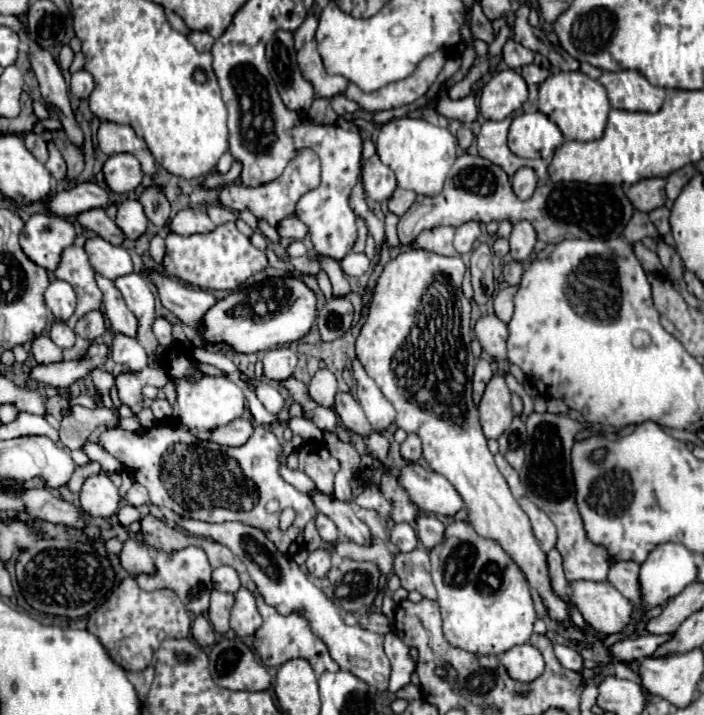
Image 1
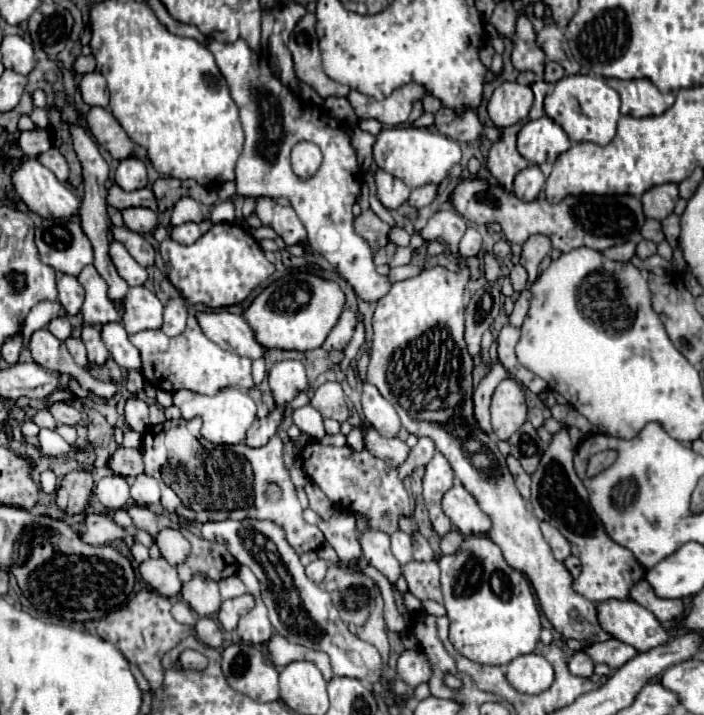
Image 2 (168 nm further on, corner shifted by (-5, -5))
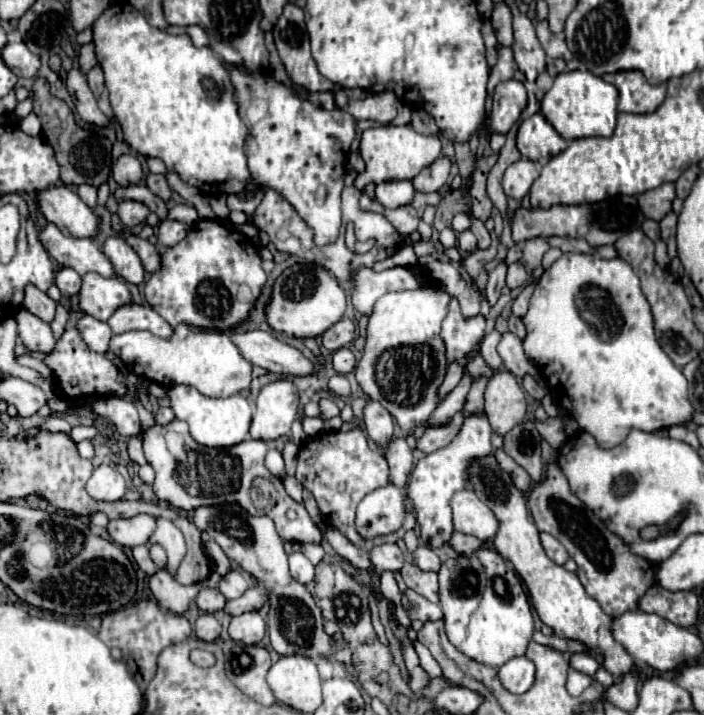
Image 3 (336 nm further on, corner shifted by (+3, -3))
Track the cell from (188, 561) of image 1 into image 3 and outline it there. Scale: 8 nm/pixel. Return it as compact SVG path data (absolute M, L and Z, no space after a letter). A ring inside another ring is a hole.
M201 590L201 594L197 596L197 606L203 610L203 612L209 612L209 614L215 614L215 612L221 612L225 608L225 602L227 598L219 592L219 590Z

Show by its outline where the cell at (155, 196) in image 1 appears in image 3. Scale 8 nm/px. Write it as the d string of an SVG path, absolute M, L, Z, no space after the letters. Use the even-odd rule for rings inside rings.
M149 174L149 176L147 176L147 188L149 188L153 194L161 196L165 202L169 202L171 196L173 196L171 188L167 186L167 180L165 180L163 176L159 176L159 174Z

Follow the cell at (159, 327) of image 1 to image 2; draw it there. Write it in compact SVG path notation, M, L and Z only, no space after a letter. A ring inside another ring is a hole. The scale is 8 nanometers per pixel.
M215 224L213 230L203 234L191 246L183 246L167 238L165 242L161 242L159 252L167 266L171 284L183 294L183 300L171 300L163 312L161 330L171 338L179 336L185 330L187 304L205 304L209 308L239 304L259 282L267 280L275 272L275 264L271 264L263 256L257 240L239 224Z

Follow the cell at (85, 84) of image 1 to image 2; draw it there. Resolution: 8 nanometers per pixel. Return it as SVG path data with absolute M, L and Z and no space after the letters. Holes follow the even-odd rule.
M89 72L81 78L79 84L83 102L89 106L101 106L107 108L109 104L109 90L107 90L107 82L99 72Z

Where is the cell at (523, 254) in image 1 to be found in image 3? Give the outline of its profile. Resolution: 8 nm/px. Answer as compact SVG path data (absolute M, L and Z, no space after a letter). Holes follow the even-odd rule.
M531 238L523 244L523 258L521 262L525 264L527 272L533 272L537 266L541 266L543 254L549 250L549 244L545 238Z

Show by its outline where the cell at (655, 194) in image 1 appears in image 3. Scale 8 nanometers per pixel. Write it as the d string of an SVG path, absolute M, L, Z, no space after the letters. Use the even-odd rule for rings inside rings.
M661 184L649 192L643 192L639 196L639 208L641 212L651 220L663 220L667 212L671 212L671 202L675 198L675 186L673 184Z

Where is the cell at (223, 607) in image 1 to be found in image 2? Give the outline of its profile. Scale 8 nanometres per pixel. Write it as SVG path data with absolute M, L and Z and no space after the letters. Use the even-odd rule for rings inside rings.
M243 594L243 596L237 596L237 598L231 598L231 600L223 600L221 602L221 608L217 612L217 620L221 624L223 630L231 632L235 630L237 626L237 620L247 614L251 608L253 608L253 596L251 594Z

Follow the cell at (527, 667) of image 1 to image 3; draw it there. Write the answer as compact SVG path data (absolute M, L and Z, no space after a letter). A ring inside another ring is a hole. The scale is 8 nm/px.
M517 656L499 668L499 678L509 692L521 694L533 686L535 666L525 656Z

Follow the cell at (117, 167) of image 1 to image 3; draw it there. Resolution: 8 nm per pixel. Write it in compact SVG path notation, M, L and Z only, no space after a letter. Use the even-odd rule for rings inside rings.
M131 154L121 156L113 166L113 178L119 186L137 184L141 180L141 162Z

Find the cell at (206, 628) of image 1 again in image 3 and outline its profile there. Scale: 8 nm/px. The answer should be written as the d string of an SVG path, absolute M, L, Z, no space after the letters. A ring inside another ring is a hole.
M199 616L195 622L195 634L205 642L213 642L221 634L221 622L215 616Z

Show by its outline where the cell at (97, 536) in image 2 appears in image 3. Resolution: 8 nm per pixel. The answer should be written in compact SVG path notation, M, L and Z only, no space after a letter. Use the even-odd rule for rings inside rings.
M139 514L139 516L127 518L127 520L111 520L107 530L109 530L109 536L117 544L133 548L133 546L139 546L139 544L147 544L147 540L151 538L151 534L157 528L155 522L157 520L153 516Z

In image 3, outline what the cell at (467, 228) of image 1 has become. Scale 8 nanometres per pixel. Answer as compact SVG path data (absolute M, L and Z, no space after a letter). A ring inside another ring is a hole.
M465 230L465 232L461 232L461 236L457 240L457 248L461 254L469 254L469 252L477 250L477 238L469 230Z

